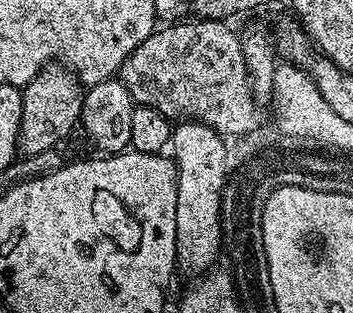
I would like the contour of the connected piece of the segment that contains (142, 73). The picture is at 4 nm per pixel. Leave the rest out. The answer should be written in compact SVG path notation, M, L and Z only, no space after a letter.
M219 19L181 22L165 25L162 31L154 29L122 65L119 78L134 104L159 109L170 121L206 123L215 129L221 127L221 132L253 126L253 106L245 92L241 66L241 35Z

